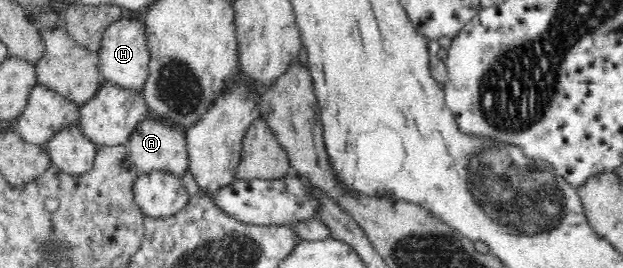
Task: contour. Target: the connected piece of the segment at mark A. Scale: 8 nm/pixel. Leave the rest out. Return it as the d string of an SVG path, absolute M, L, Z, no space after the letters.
M146 116L145 120L138 122L126 145L129 149L130 158L139 174L152 171L168 171L180 177L189 167L185 133L176 130L172 124L159 122Z

